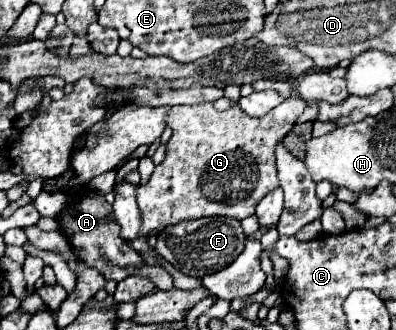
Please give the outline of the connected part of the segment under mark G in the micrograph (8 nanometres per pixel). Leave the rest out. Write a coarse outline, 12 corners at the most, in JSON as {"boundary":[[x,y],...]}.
{"boundary":[[174,106],[138,186],[142,236],[244,220],[278,188],[274,146],[304,112]]}

